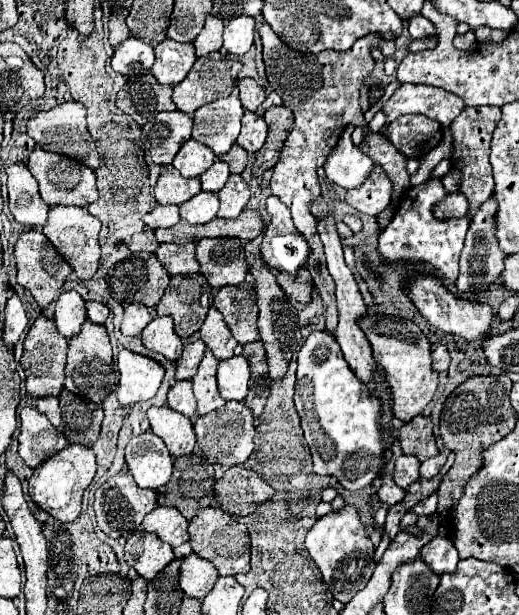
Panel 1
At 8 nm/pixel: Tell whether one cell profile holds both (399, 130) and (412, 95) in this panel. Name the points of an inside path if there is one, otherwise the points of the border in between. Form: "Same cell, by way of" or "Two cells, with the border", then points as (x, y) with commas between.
Two cells, with the border (387, 124), (394, 122), (399, 116), (423, 115), (437, 120), (444, 128)

